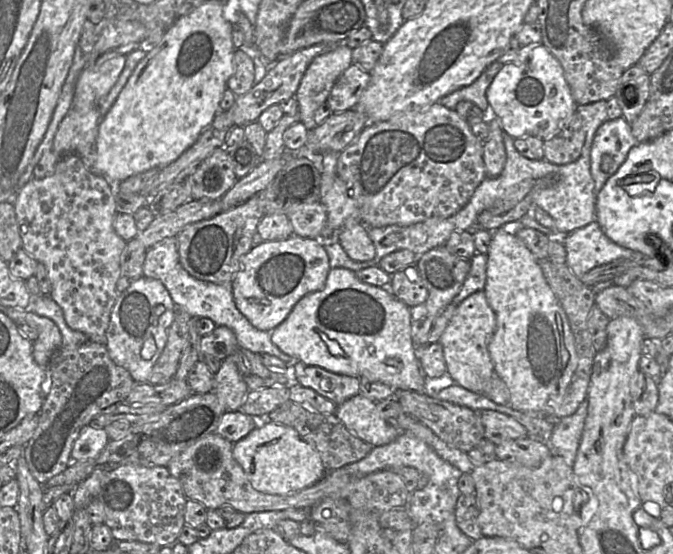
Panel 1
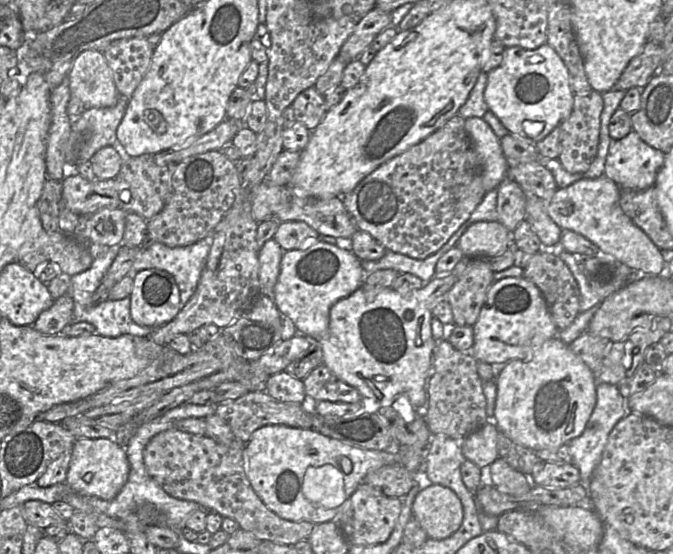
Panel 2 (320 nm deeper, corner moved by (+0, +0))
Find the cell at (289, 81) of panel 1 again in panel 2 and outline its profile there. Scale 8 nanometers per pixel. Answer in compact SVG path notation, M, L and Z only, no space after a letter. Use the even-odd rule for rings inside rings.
M374 7L357 24L354 31L342 45L339 58L351 62L371 45L373 39L385 28L391 26L391 13Z

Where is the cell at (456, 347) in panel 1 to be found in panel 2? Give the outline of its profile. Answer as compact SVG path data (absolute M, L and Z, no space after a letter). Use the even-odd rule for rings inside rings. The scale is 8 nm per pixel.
M524 277L494 281L472 327L474 344L471 355L477 362L490 365L513 360L529 361L536 349L559 333L540 290Z

